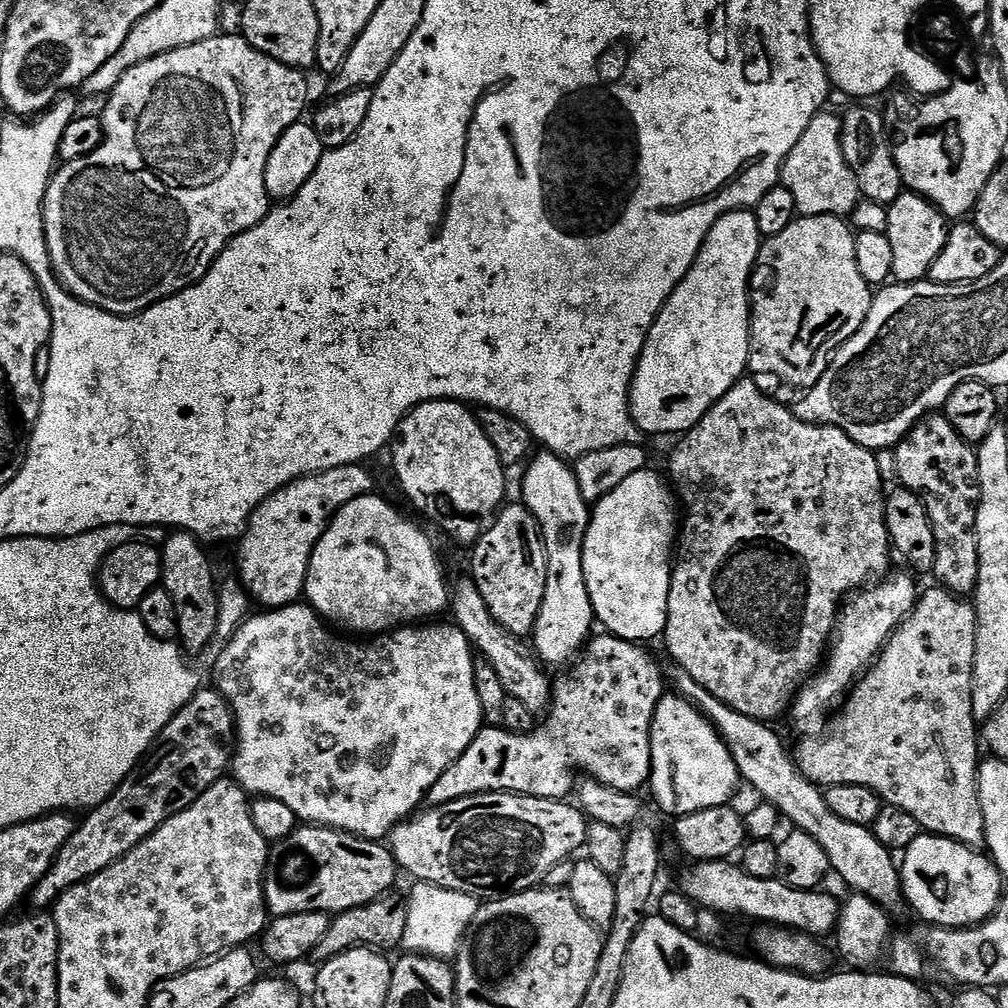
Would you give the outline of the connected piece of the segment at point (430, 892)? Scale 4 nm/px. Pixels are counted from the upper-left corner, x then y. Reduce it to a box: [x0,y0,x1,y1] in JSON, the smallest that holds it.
[402,884,481,958]

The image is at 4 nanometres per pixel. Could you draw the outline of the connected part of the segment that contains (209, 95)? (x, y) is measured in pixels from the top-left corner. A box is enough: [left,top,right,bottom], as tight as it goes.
[44,34,308,316]

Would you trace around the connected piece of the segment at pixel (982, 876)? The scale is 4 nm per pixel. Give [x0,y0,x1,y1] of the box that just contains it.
[900,834,1002,928]

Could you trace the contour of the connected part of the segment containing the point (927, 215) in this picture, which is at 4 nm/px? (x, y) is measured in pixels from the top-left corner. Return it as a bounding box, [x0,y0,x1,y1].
[887,191,949,284]

